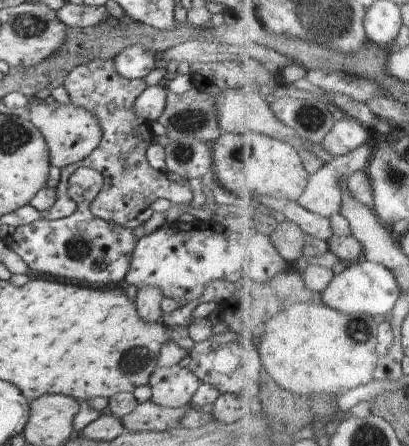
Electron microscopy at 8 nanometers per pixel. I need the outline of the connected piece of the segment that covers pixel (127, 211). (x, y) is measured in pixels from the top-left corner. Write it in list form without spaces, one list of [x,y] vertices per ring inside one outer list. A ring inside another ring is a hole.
[[[115,58],[97,59],[81,63],[66,74],[65,88],[70,94],[71,102],[91,111],[98,118],[102,128],[102,139],[86,159],[61,169],[60,181],[55,186],[55,204],[49,210],[41,212],[43,219],[62,219],[69,216],[75,209],[75,204],[68,195],[68,180],[79,167],[91,167],[103,175],[101,190],[90,202],[89,210],[96,217],[115,222],[116,225],[124,225],[129,220],[137,218],[143,210],[149,208],[150,204],[159,198],[167,198],[173,205],[189,204],[192,201],[193,192],[190,186],[172,183],[167,179],[166,174],[153,169],[147,162],[145,151],[151,146],[155,135],[151,124],[136,115],[134,102],[148,86],[144,79],[135,80],[121,76],[116,71],[114,60]],[[83,86],[91,86],[85,98]],[[95,87],[99,87],[96,101],[91,96],[91,90]]]

